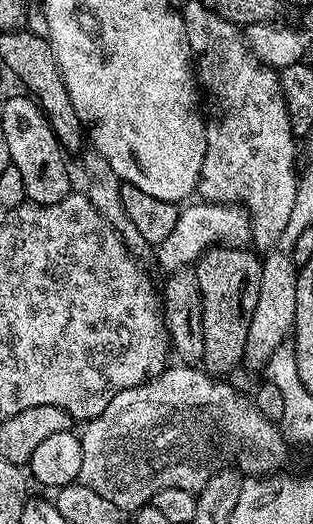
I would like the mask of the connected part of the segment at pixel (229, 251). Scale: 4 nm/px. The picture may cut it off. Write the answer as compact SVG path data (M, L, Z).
M219 246L206 251L197 260L195 270L199 281L199 293L203 301L201 363L208 375L229 377L237 366L242 366L245 357L251 317L255 317L255 305L259 302L261 259L245 247Z

